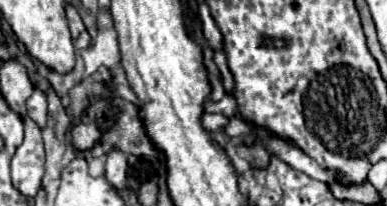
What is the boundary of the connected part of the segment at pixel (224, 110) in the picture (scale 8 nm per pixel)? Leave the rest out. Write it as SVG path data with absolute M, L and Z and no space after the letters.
M226 94L219 102L205 101L204 111L206 113L221 113L227 117L234 116L237 111L237 103L233 94Z

